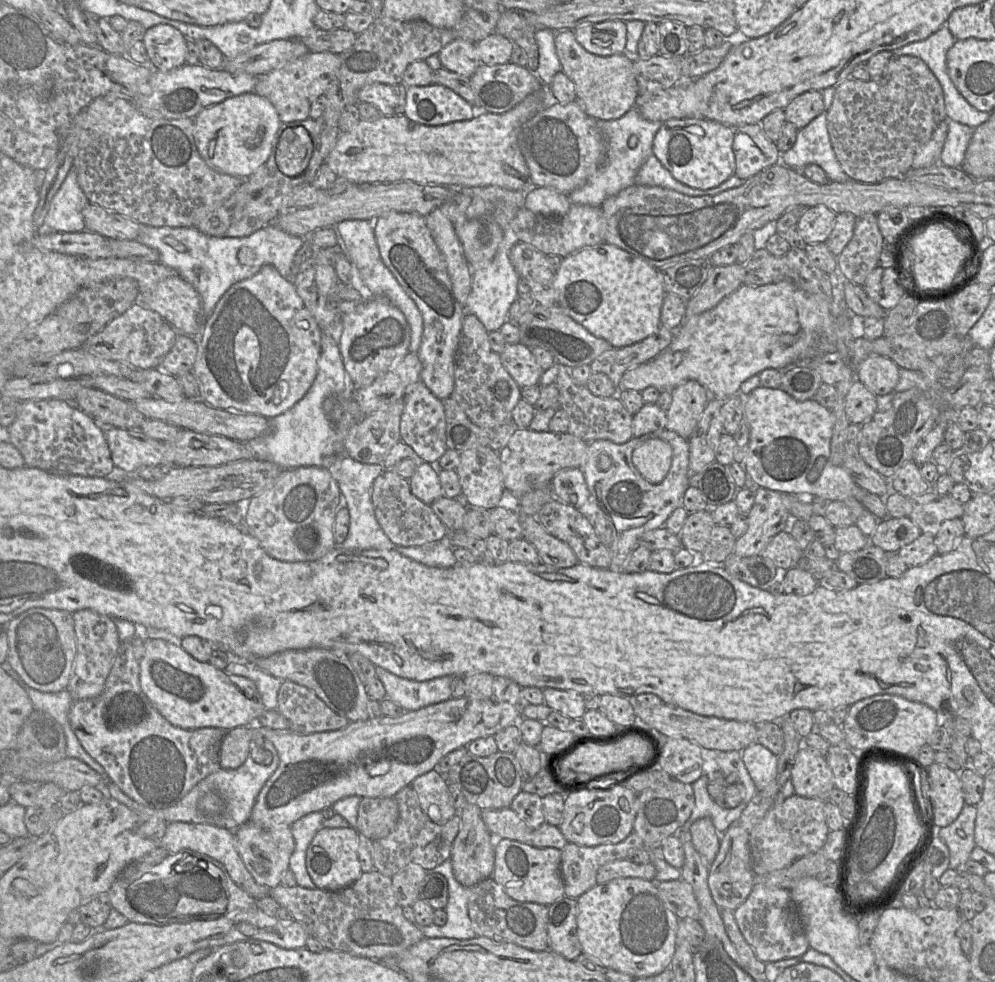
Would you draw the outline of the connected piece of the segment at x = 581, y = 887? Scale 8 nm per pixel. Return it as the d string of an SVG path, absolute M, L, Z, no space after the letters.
M634 831L618 843L582 846L568 842L561 850L561 874L564 882L565 896L574 899L579 898L597 884L597 871L602 865L618 859L627 859L631 849L650 849L654 851L656 848L648 848L641 837Z

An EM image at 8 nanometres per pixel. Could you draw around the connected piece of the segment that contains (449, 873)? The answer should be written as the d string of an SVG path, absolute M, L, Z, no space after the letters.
M450 858L428 872L440 873L448 881L448 902L444 908L447 914L447 921L443 926L432 924L420 927L424 937L456 939L477 937L468 915L471 887L463 886L456 880Z

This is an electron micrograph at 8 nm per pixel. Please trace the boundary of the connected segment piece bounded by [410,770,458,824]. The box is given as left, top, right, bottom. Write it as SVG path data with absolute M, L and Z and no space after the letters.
M431 770L415 778L410 784L416 791L423 812L434 823L447 822L458 811L454 807L445 776Z

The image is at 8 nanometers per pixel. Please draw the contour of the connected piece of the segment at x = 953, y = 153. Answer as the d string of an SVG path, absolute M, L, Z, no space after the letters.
M948 117L945 120L948 123L948 134L939 161L946 166L960 168L962 167L974 128Z

